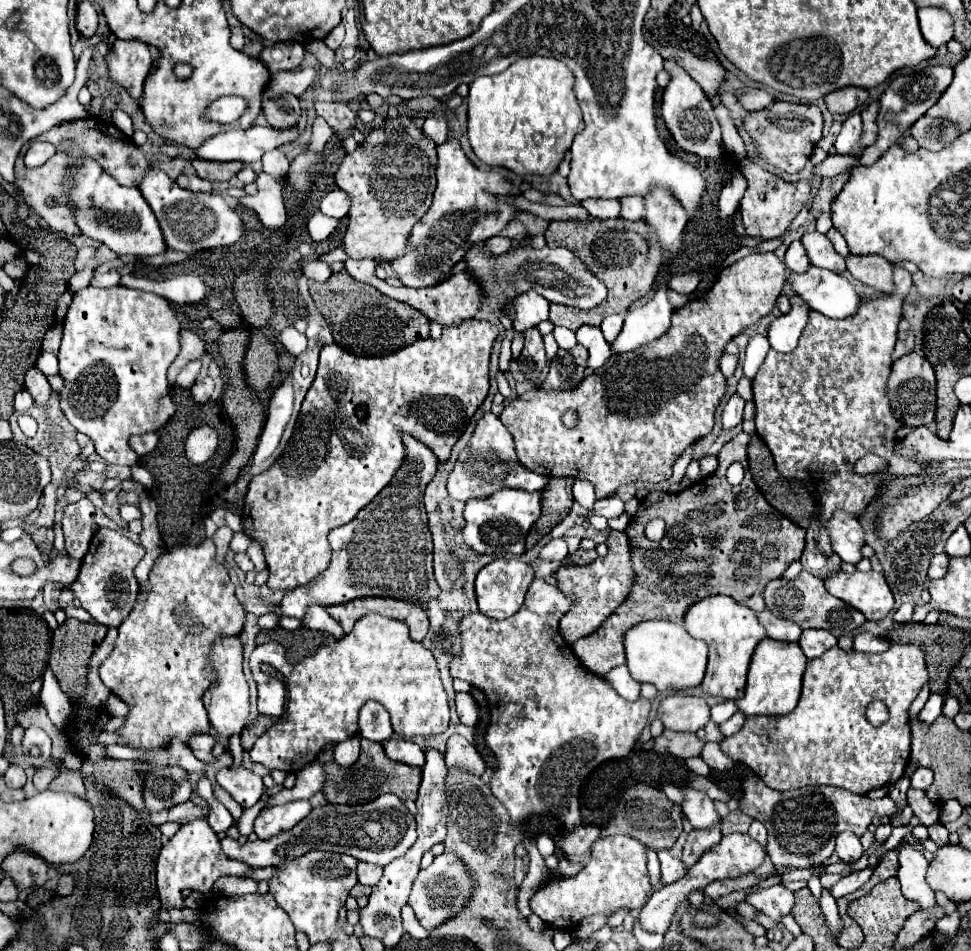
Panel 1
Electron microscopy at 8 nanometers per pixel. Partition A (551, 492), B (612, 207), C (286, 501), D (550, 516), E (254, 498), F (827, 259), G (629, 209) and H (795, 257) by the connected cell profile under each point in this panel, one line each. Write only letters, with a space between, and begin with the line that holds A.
A D
B
C E
F
G
H

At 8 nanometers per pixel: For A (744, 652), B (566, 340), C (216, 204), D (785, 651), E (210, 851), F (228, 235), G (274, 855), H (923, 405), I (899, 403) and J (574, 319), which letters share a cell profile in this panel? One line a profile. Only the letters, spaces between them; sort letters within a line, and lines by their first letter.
A
B
C F
D
E
G
H I
J

